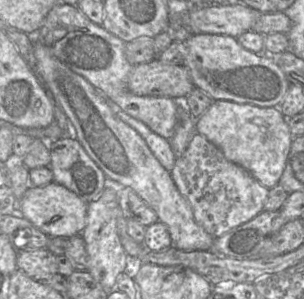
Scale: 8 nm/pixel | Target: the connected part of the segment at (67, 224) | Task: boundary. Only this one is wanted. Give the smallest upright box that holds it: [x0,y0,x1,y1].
[18,181,88,238]

